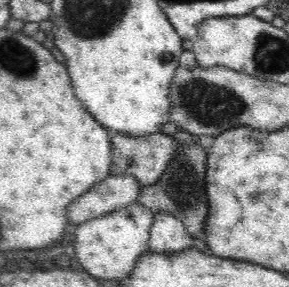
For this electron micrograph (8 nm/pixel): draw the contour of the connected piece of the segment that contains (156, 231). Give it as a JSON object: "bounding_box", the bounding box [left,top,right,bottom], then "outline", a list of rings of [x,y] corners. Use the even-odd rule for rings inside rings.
{"bounding_box":[148,212,193,254],"outline":[[[161,212],[154,215],[148,247],[155,254],[180,254],[193,247],[193,237],[180,218]]]}

